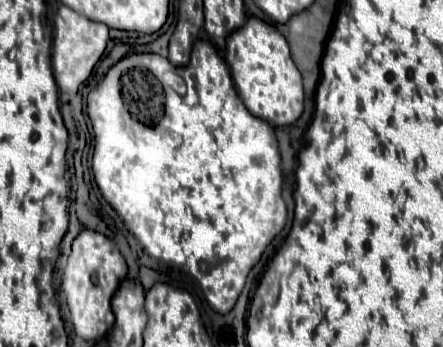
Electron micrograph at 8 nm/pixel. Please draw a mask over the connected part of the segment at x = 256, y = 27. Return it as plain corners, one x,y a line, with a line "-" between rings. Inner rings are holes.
251,16
243,28
235,30
227,38
225,60
237,94
253,116
269,122
273,128
291,126
297,122
297,118
303,114
303,82
289,54
287,40
275,26

